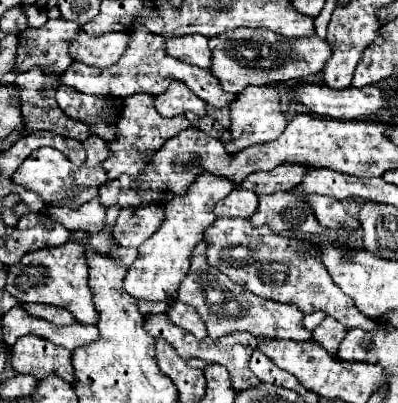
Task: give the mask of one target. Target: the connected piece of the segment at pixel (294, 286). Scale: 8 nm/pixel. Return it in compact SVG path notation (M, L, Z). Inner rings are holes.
M215 219L215 223L203 231L203 241L207 243L209 265L217 267L229 279L263 299L297 305L303 313L321 309L347 329L361 327L371 331L377 327L373 319L359 313L355 303L347 299L347 295L343 295L335 283L331 283L327 269L323 269L323 263L319 263L319 251L305 241L279 237L269 227L253 227L247 219ZM241 247L249 251L243 251Z

